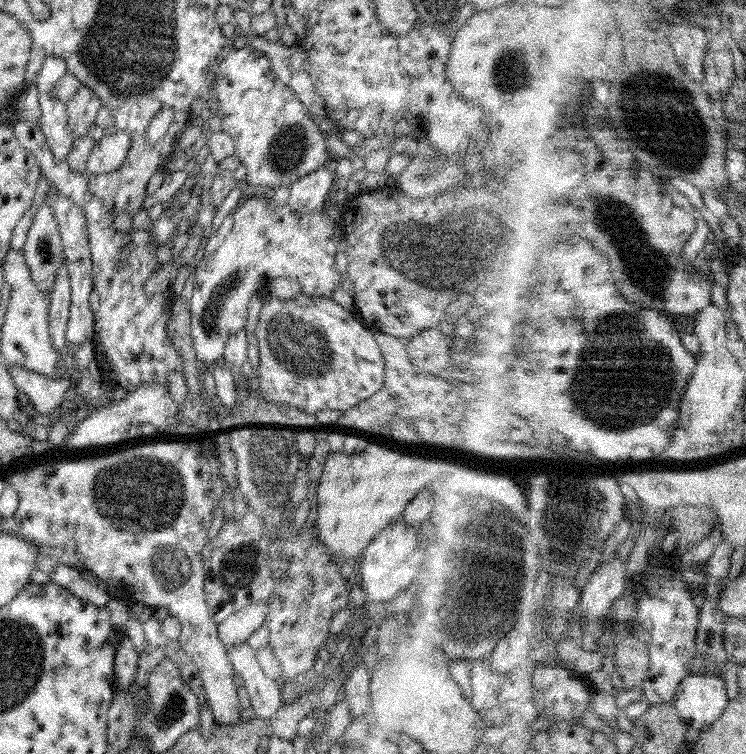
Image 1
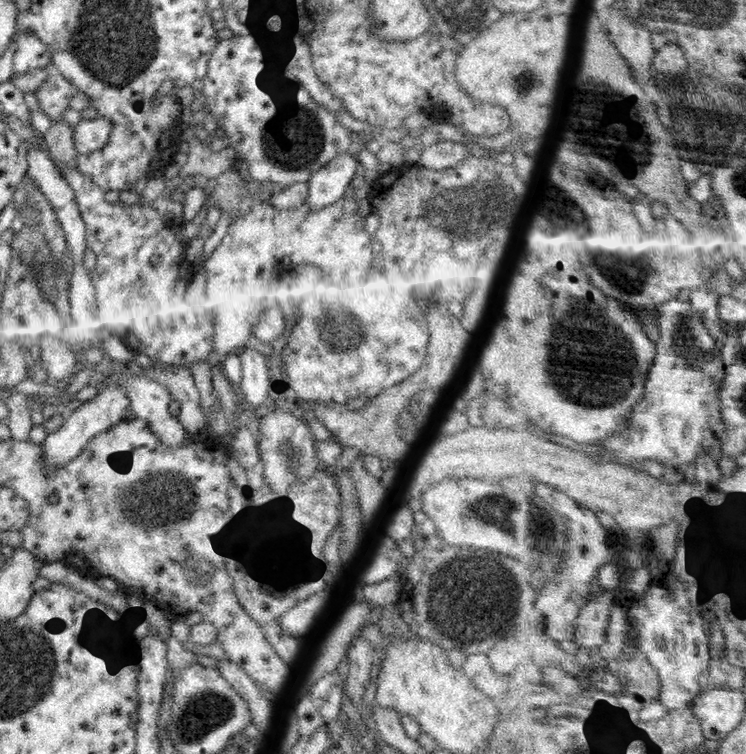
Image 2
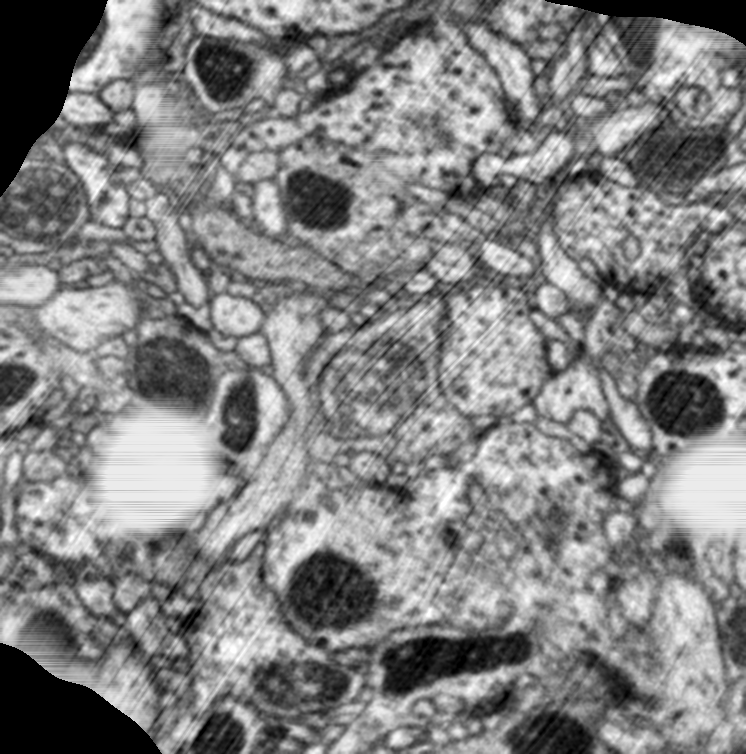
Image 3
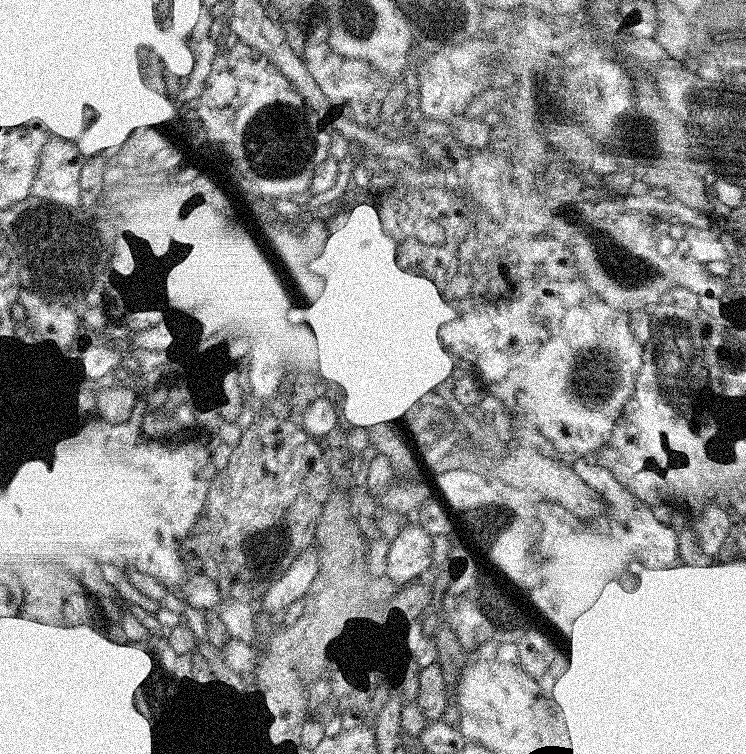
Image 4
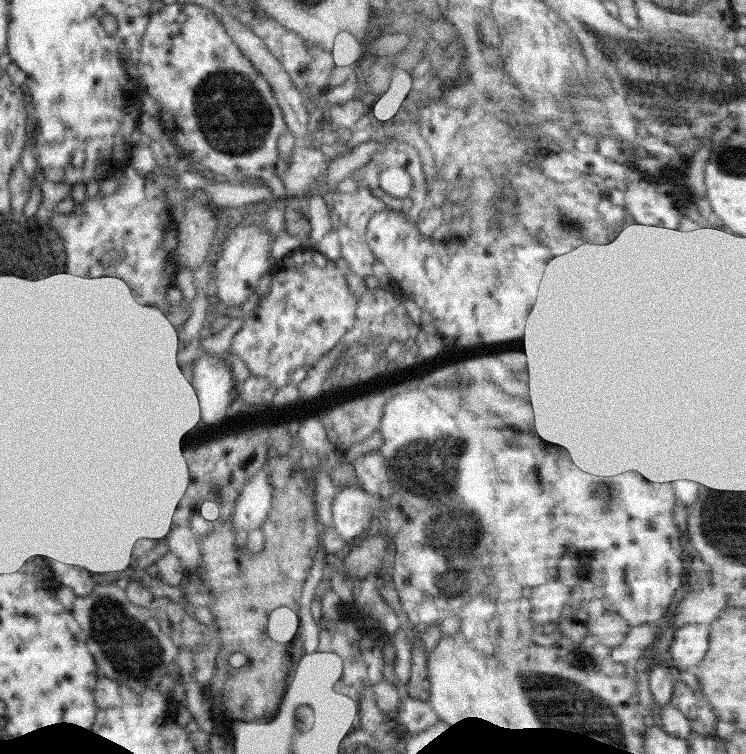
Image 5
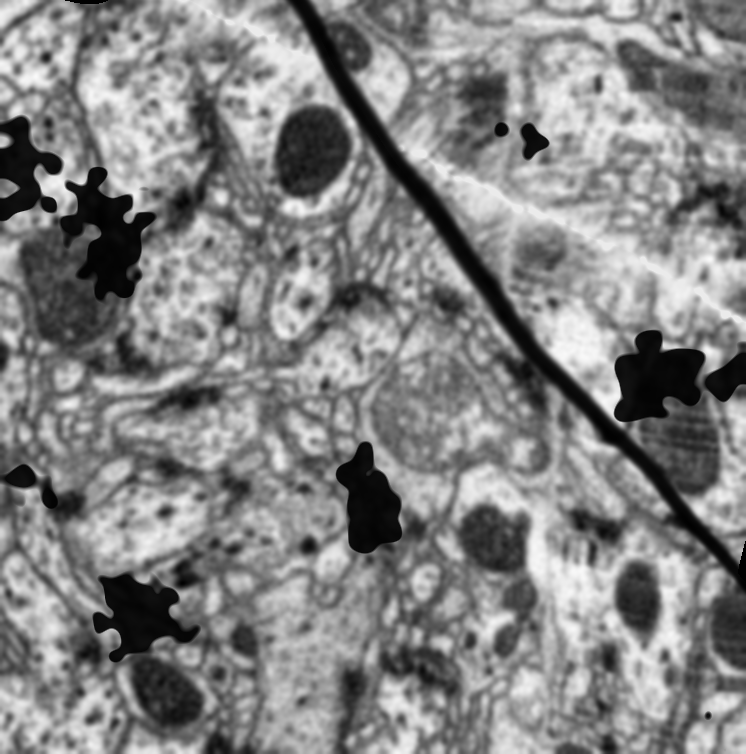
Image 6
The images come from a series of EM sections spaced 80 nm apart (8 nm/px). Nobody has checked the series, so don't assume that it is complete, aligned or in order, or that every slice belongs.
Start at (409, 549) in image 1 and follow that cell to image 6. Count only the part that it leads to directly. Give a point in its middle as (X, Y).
(426, 580)

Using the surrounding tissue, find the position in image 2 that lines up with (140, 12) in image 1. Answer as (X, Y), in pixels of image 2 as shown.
(118, 0)

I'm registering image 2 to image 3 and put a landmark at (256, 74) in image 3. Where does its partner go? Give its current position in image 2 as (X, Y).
(187, 677)

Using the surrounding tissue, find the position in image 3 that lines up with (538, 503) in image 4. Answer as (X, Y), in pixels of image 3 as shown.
(242, 475)

